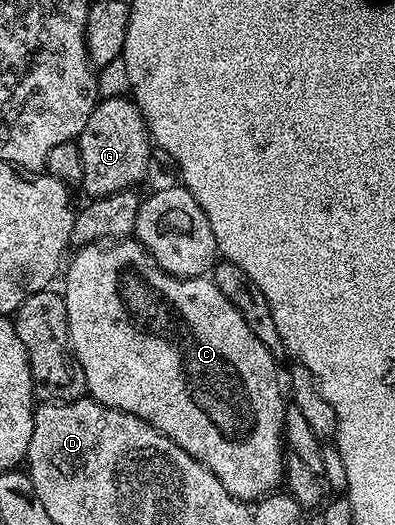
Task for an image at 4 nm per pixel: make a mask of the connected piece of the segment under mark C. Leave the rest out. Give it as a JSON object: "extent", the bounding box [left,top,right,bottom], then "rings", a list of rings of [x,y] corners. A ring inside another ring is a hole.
{"extent":[62,240,286,504],"rings":[[[112,240],[107,244],[89,245],[87,248],[81,249],[79,253],[80,255],[78,255],[72,263],[70,263],[71,261],[67,263],[66,269],[63,271],[62,279],[64,278],[64,286],[62,285],[62,293],[64,296],[64,303],[66,304],[66,316],[68,317],[68,327],[70,328],[72,350],[76,354],[78,364],[84,373],[84,379],[88,385],[87,393],[91,398],[93,398],[95,402],[102,403],[103,406],[109,406],[115,410],[121,410],[127,414],[138,416],[144,420],[146,424],[150,424],[154,428],[158,428],[158,432],[162,432],[167,438],[174,440],[174,444],[178,444],[178,448],[182,448],[186,452],[190,452],[190,456],[194,456],[203,464],[203,466],[206,467],[207,470],[214,472],[214,476],[218,476],[218,480],[222,480],[222,488],[226,488],[226,492],[230,492],[230,496],[239,498],[242,502],[252,504],[263,498],[264,495],[273,493],[273,491],[281,485],[284,477],[284,461],[286,453],[286,443],[284,441],[284,412],[286,409],[286,394],[285,391],[284,394],[280,391],[280,382],[276,379],[276,366],[278,366],[278,360],[272,357],[270,352],[266,350],[265,345],[262,344],[262,341],[258,340],[257,336],[254,336],[249,325],[246,324],[245,320],[242,320],[242,314],[238,312],[238,308],[236,308],[234,304],[232,304],[230,300],[228,300],[226,296],[218,290],[211,277],[175,278],[174,276],[167,274],[167,272],[162,268],[158,268],[155,260],[149,256],[146,252],[146,248],[141,244],[141,242],[135,240]]]}

